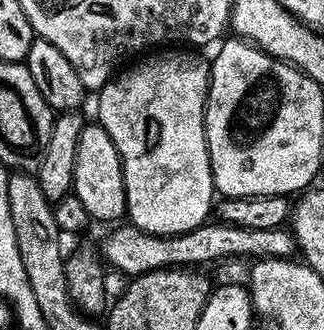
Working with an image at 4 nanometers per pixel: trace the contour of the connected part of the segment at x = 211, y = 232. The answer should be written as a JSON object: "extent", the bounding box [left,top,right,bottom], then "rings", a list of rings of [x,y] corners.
{"extent":[98,223,297,278],"rings":[[[120,223],[104,242],[99,242],[98,252],[109,266],[113,265],[120,273],[125,273],[125,278],[140,277],[155,269],[169,269],[171,267],[196,267],[202,261],[214,261],[218,257],[252,257],[251,259],[288,259],[297,252],[297,243],[292,233],[287,228],[279,227],[268,230],[256,230],[254,227],[244,227],[235,224],[205,223],[194,227],[190,231],[180,233],[177,237],[159,237],[147,233],[131,223]]]}

